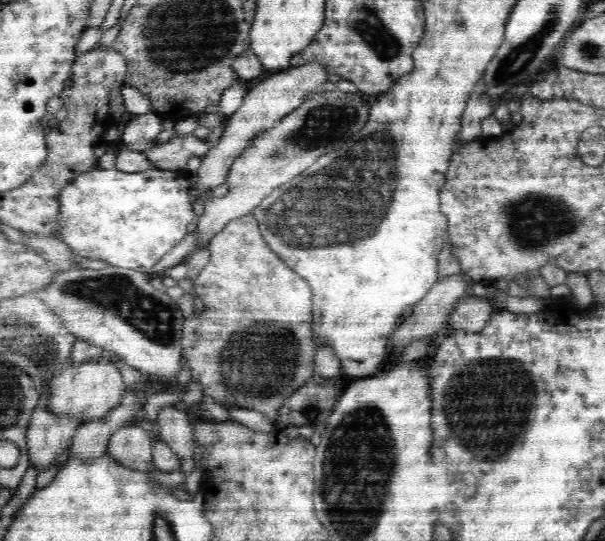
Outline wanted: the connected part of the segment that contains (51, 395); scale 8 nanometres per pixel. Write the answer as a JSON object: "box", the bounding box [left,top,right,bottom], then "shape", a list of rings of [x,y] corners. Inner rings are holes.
{"box":[48,357,126,423],"shape":[[[97,357],[79,366],[68,364],[48,382],[48,411],[57,416],[78,418],[81,423],[109,414],[126,392],[121,372],[107,357]]]}

